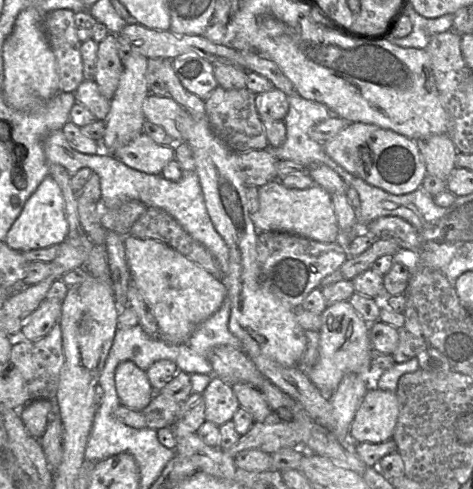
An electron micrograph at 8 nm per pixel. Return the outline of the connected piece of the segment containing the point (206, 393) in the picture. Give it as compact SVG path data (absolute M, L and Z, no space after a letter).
M213 375L207 388L202 392L205 401L206 421L219 427L233 419L240 404L232 385L217 375Z

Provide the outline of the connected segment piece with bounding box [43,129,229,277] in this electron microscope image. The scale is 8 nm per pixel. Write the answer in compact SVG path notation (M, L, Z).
M62 129L50 133L43 142L44 153L50 164L63 166L71 175L82 168L89 168L99 176L101 196L96 203L99 203L101 209L100 223L107 231L114 231L125 237L129 235L131 227L147 208L163 209L176 219L187 233L211 252L224 277L228 272L229 250L224 239L216 231L207 211L199 177L195 172L192 149L185 142L176 143L174 148L174 159L183 170L178 181L170 181L160 174L146 174L130 168L106 152L94 155L78 152L70 146Z

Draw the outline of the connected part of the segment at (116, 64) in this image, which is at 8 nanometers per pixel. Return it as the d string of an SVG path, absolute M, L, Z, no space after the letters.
M109 33L98 44L97 62L94 81L100 93L111 100L117 90L120 77L123 73L123 62L118 54L117 37Z

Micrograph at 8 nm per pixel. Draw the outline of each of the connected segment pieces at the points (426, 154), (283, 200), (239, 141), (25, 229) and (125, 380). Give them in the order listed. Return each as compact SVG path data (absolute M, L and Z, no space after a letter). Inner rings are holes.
M448 134L430 135L415 141L423 158L427 175L447 180L456 167L457 150Z
M280 180L268 182L259 188L259 209L251 219L259 232L294 234L322 243L335 242L339 234L331 194L315 183L307 189L290 189Z
M215 88L205 100L206 119L214 134L235 152L266 149L268 140L255 105L256 94L247 88Z
M48 175L26 201L20 215L7 233L5 243L18 252L48 248L63 243L68 230L61 188L53 177Z
M130 360L117 366L115 387L120 403L136 411L146 408L156 392L149 382L147 373Z

